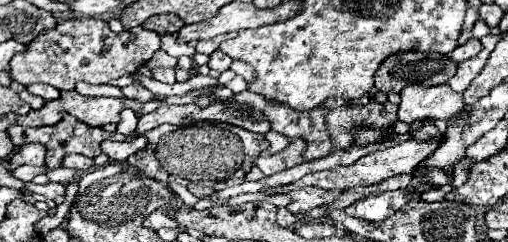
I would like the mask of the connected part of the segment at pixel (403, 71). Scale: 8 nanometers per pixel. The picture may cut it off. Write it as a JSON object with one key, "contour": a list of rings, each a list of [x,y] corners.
{"contour":[[[402,52],[392,54],[376,70],[376,88],[384,94],[400,92],[408,84],[446,84],[456,74],[458,64],[446,56],[428,58],[428,54]]]}

